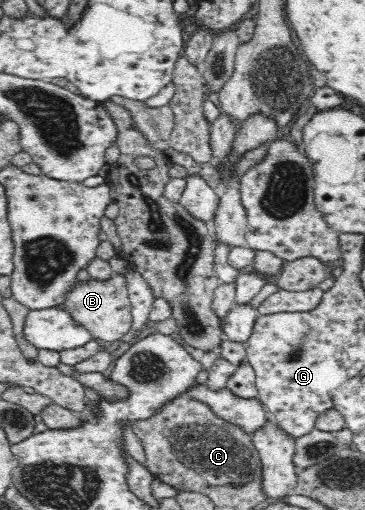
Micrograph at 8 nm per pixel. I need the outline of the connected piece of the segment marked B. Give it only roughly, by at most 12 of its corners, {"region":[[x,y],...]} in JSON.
{"region":[[124,273],[76,279],[60,305],[94,339],[132,327]]}

